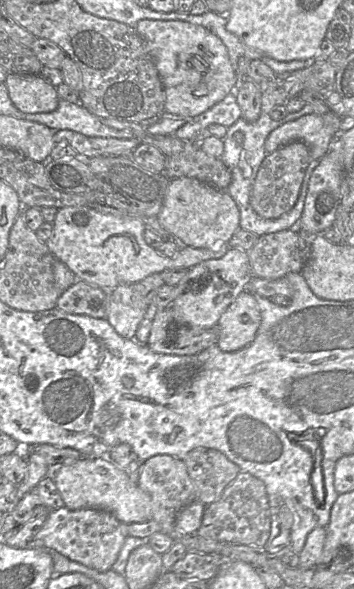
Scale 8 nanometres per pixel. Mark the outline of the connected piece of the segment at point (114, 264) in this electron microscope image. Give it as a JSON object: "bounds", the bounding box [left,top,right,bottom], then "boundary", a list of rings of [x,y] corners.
{"bounds":[46,206,230,291],"boundary":[[[85,206],[58,209],[53,231],[46,242],[52,255],[74,273],[77,280],[85,281],[107,291],[119,285],[136,284],[151,274],[173,268],[191,268],[203,261],[219,259],[230,249],[228,243],[212,248],[185,246],[172,257],[166,257],[144,240],[146,229],[140,218],[125,218],[103,214]]]}

